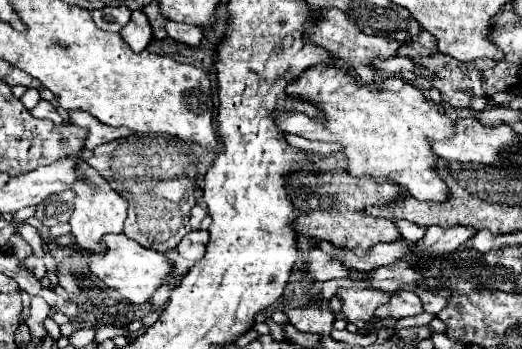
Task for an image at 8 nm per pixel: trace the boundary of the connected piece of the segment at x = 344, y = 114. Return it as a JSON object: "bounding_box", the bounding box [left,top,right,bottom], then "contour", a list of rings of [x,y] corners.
{"bounding_box":[276,65,454,203],"contour":[[[318,65],[290,83],[288,91],[318,105],[326,113],[326,119],[312,121],[304,113],[278,115],[276,123],[286,133],[344,145],[348,171],[356,177],[386,177],[418,201],[442,203],[448,199],[448,185],[436,173],[438,155],[432,151],[430,141],[454,137],[454,123],[414,85],[390,77],[382,81],[382,87],[372,89],[356,85],[342,69]]]}

